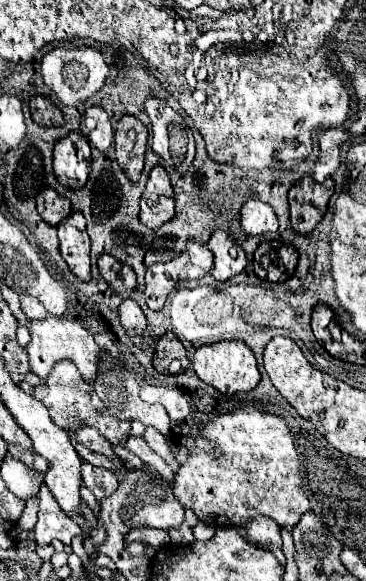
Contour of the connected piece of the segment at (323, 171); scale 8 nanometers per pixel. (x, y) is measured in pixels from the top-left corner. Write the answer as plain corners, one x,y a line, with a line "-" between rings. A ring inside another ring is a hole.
332,127
324,129
318,135
318,147
320,147
320,157
314,165
314,181
324,183
340,165
340,145
342,141
348,139
348,131
342,127

